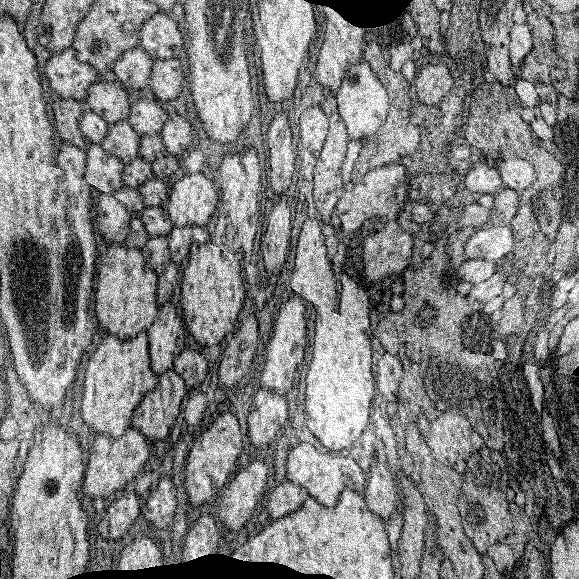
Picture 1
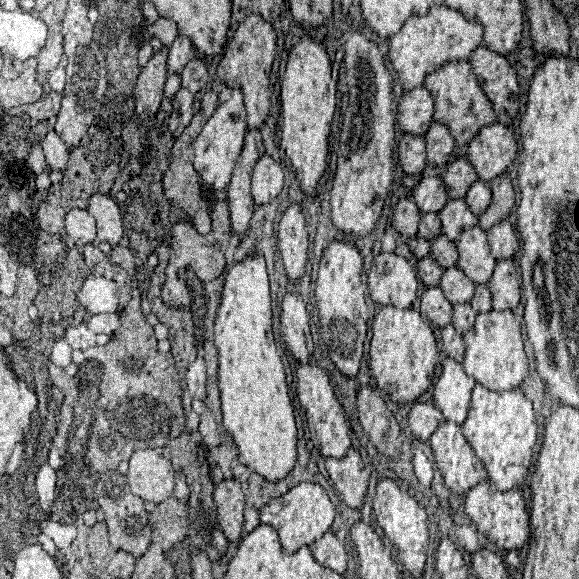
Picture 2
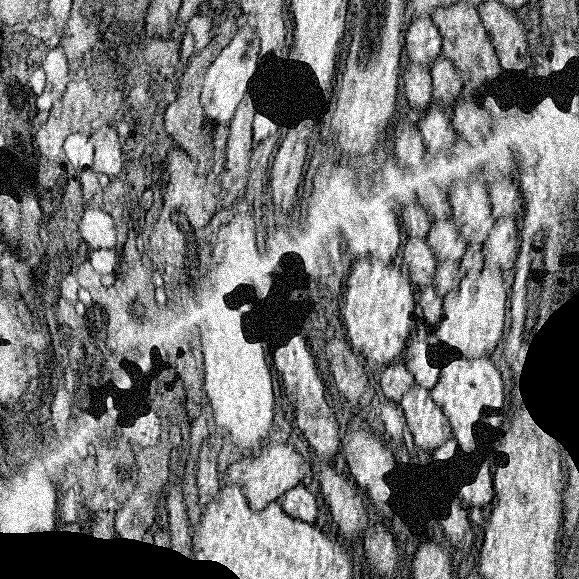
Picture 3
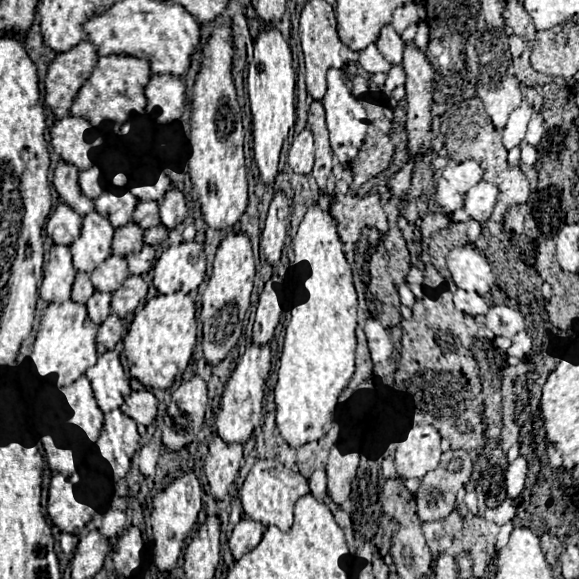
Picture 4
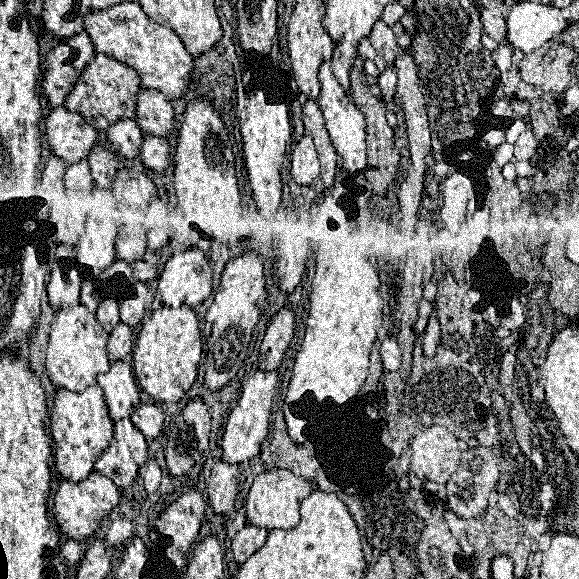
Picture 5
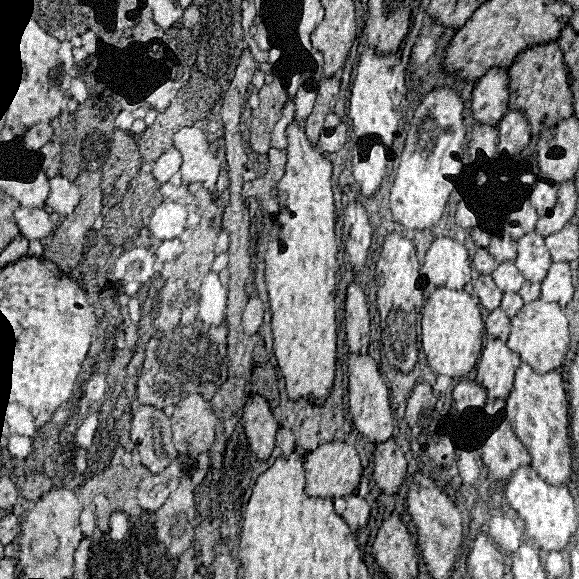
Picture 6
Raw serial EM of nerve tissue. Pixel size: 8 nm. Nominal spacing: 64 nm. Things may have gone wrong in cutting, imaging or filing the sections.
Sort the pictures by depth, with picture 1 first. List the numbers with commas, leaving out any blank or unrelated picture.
1, 3, 2, 4, 5, 6

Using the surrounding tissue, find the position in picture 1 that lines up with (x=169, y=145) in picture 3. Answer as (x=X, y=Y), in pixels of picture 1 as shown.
(x=405, y=162)

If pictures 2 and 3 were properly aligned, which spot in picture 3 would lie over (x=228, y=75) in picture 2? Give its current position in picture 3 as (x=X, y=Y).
(x=244, y=1)

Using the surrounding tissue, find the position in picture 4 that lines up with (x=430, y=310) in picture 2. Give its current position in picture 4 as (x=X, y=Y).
(x=137, y=293)

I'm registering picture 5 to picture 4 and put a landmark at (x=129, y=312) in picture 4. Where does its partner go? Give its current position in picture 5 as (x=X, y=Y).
(x=137, y=318)

